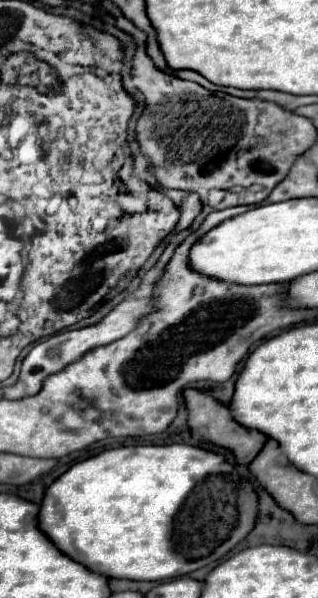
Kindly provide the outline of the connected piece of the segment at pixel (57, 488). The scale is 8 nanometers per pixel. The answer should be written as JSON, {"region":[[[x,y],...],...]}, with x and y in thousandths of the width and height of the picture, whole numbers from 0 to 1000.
{"region":[[[421,744],[321,754],[226,778],[145,821],[119,885],[220,935],[346,968],[516,972],[591,962],[711,928],[799,881],[811,831],[698,761],[604,744]]]}

